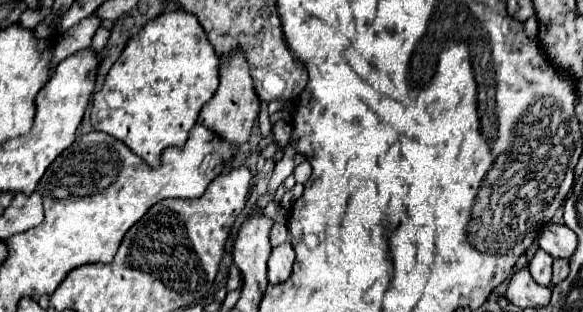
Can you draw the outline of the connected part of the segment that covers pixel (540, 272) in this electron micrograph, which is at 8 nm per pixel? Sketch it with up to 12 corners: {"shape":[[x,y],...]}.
{"shape":[[538,250],[530,260],[530,274],[550,286],[554,258]]}

